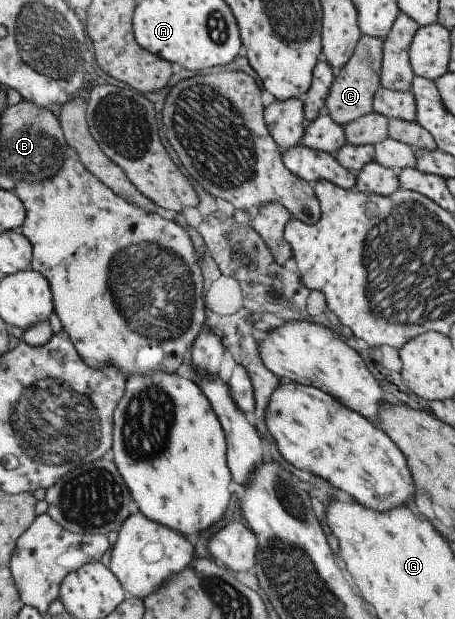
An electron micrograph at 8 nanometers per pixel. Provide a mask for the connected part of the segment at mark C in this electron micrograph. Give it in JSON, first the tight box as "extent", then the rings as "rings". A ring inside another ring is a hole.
{"extent":[324,34,382,126],"rings":[[[361,34],[354,46],[352,55],[333,77],[324,100],[324,111],[339,126],[358,119],[371,112],[374,92],[380,87],[379,69],[381,68],[382,38]]]}

